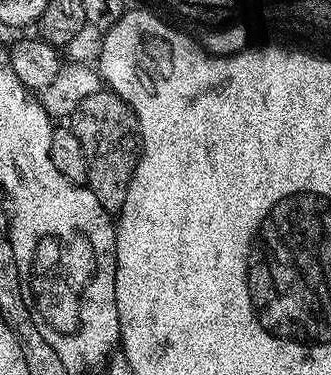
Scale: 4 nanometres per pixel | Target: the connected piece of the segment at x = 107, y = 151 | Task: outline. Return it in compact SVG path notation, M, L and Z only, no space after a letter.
M102 89L81 100L71 116L71 129L87 157L87 186L110 213L120 212L139 158L139 124L135 113L116 93Z

